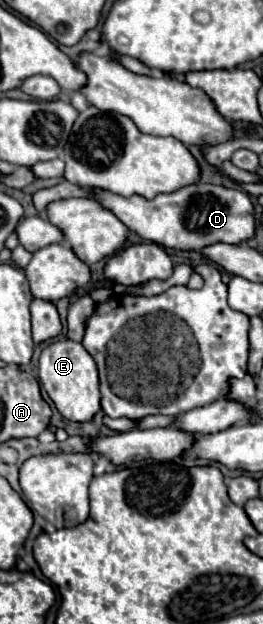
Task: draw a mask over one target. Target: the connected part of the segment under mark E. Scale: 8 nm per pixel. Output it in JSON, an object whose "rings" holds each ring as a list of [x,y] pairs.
{"rings":[[[62,339],[44,347],[40,355],[40,381],[60,415],[68,421],[90,421],[100,411],[96,363],[80,343]]]}

